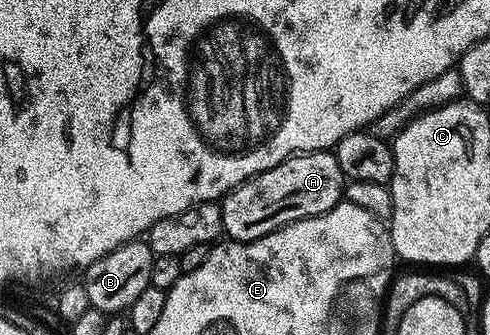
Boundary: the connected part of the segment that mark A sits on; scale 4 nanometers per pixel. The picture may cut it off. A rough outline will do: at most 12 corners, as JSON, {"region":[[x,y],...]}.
{"region":[[310,150],[220,199],[250,242],[342,201],[336,153]]}

